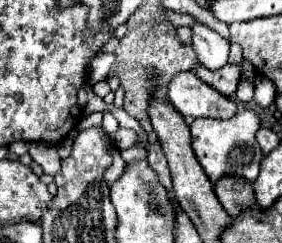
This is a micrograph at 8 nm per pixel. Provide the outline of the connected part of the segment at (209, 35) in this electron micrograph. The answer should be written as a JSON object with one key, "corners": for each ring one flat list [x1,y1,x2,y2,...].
{"corners":[[198,20,188,28,192,32,192,48,196,52,198,62,208,70,222,68,228,62,230,42]]}

